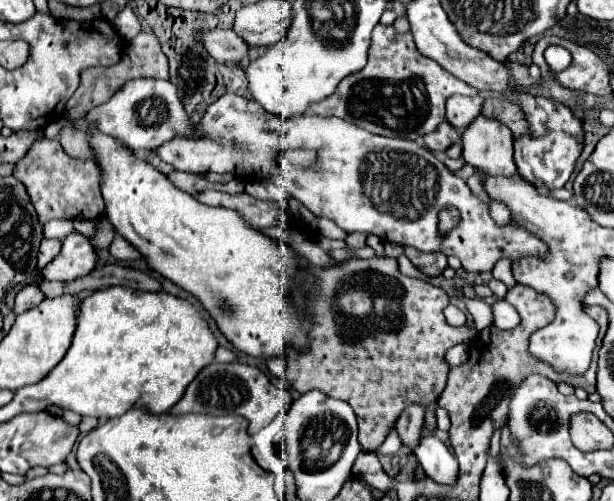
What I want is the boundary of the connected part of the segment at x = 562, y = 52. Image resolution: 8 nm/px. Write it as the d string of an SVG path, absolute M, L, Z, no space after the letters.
M551 46L547 50L547 62L549 62L551 72L561 72L561 70L565 70L569 66L571 54L561 46Z

